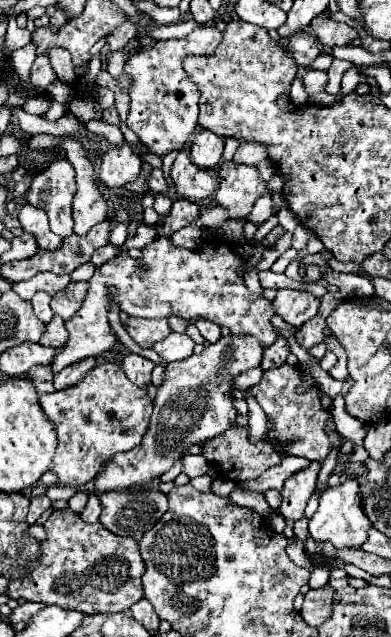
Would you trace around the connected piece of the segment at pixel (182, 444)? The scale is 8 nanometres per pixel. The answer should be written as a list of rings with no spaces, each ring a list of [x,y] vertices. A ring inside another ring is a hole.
[[[229,335],[217,343],[207,345],[199,355],[183,361],[173,361],[165,367],[165,379],[159,385],[157,399],[153,401],[151,425],[139,447],[117,453],[97,473],[95,493],[127,491],[135,485],[149,485],[169,471],[177,459],[183,459],[189,447],[205,443],[229,427],[235,427],[239,411],[233,405],[235,385],[233,379],[247,369],[259,367],[263,347],[251,335]]]

